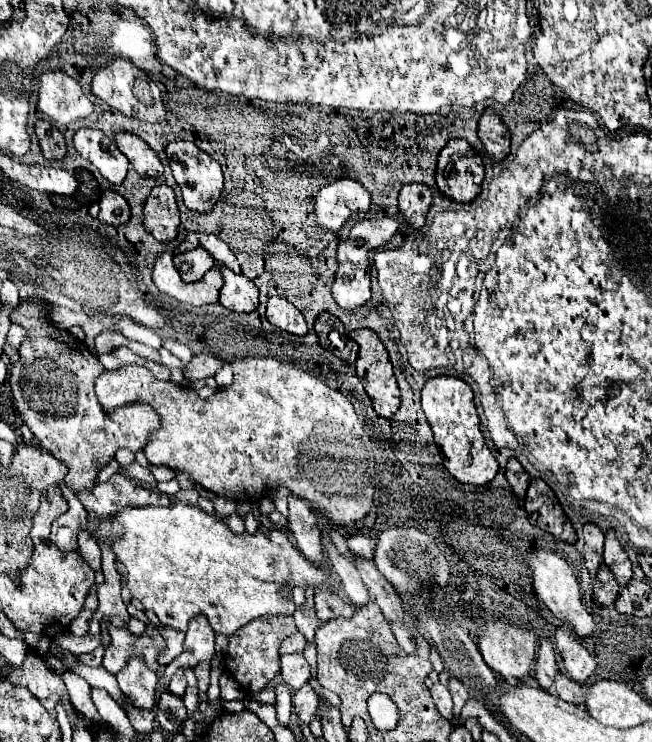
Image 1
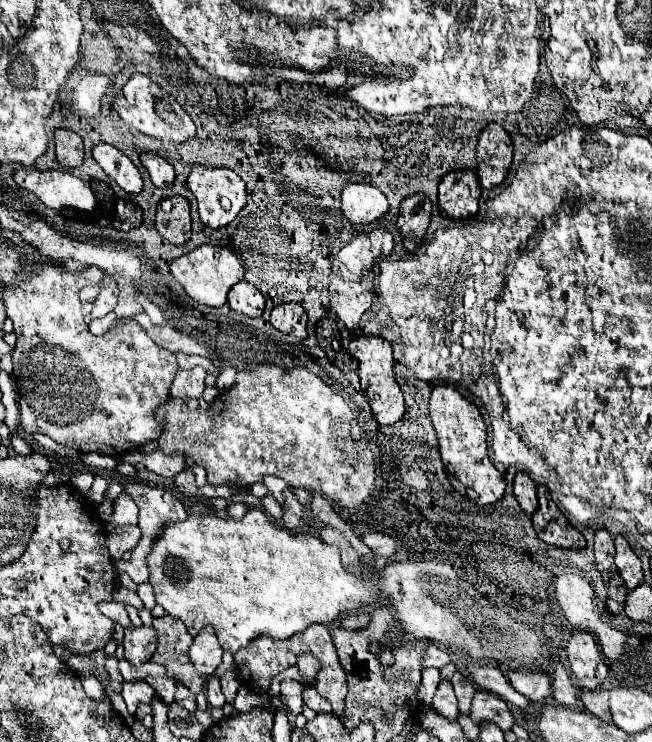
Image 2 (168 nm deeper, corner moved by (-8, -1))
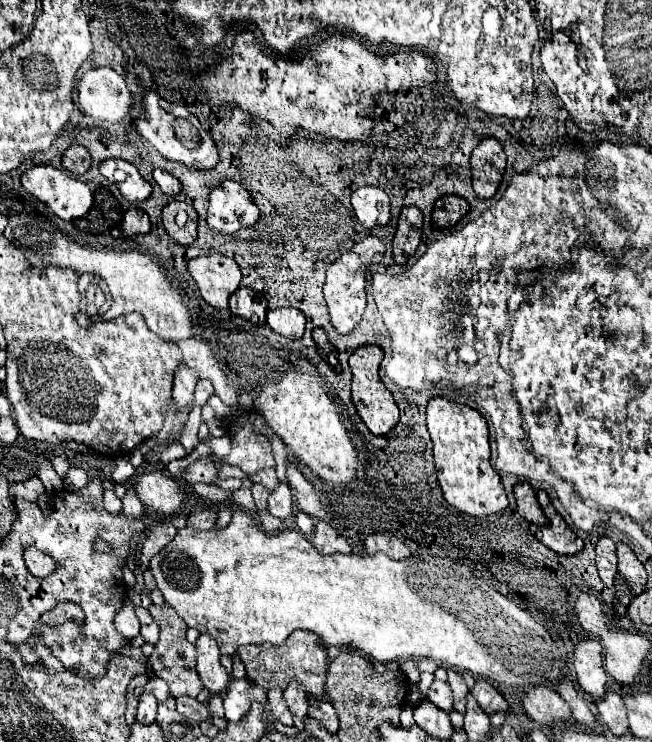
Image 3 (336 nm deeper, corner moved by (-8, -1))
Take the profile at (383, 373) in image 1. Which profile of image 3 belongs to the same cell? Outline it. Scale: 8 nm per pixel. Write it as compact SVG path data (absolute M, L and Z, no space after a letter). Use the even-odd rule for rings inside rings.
M364 345L358 347L350 355L350 369L352 369L352 401L356 405L356 411L364 425L374 433L374 435L386 435L392 427L398 425L398 405L392 399L392 393L384 387L384 383L378 377L378 365L382 361L384 353L376 345Z

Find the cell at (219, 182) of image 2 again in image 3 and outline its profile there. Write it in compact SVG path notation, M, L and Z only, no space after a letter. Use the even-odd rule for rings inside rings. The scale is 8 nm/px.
M224 181L210 193L208 225L220 233L236 233L260 221L262 211L250 193L236 181Z

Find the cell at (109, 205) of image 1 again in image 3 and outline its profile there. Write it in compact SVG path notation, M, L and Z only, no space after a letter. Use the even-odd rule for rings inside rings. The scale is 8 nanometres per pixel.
M130 209L124 215L124 235L144 235L150 231L150 219L142 209Z

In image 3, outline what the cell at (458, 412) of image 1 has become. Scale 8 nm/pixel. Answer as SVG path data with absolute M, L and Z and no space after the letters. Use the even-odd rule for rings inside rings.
M436 397L428 401L426 425L434 441L432 453L436 463L436 477L444 499L458 511L472 517L486 517L504 511L508 507L506 491L500 483L498 473L490 465L488 427L484 417L468 405Z

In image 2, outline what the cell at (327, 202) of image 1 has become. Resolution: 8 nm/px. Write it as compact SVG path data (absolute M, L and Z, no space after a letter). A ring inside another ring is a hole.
M346 185L342 191L342 215L351 223L366 225L388 211L388 201L374 185Z

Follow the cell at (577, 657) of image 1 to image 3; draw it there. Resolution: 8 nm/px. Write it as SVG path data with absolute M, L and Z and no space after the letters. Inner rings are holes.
M588 639L576 645L574 667L578 673L580 687L594 699L604 697L606 693L606 669L602 659L602 645L596 639Z

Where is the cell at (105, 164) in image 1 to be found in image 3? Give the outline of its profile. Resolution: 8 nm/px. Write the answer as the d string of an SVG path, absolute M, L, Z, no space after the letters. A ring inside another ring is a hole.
M108 159L100 163L100 173L110 179L130 203L146 201L152 193L150 183L138 173L138 169L124 159Z

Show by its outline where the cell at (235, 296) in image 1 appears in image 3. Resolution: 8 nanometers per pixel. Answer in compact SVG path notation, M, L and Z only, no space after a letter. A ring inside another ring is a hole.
M240 287L230 297L230 311L250 323L266 323L268 301L262 293L248 287Z

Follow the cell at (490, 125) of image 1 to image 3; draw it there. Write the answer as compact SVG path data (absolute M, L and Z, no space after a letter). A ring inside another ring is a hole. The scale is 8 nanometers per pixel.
M486 137L472 151L470 169L472 169L472 187L480 199L490 199L504 175L506 155L502 145L494 137Z

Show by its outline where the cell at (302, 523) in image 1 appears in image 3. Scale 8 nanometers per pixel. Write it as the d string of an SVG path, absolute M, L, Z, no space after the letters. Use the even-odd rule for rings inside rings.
M280 483L272 497L268 497L268 511L282 521L292 519L292 493L286 483Z

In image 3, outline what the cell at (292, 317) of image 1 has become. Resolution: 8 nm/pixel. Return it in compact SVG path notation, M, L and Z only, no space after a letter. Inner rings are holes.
M282 307L268 311L268 325L288 339L300 339L300 335L304 335L306 319L302 311L294 307Z

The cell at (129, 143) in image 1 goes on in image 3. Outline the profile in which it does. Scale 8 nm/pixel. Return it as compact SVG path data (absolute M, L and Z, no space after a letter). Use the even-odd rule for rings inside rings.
M156 169L156 171L154 171L154 181L160 185L160 189L162 189L166 195L178 195L178 193L182 191L180 181L178 181L176 177L172 177L170 173L166 173L166 171Z

